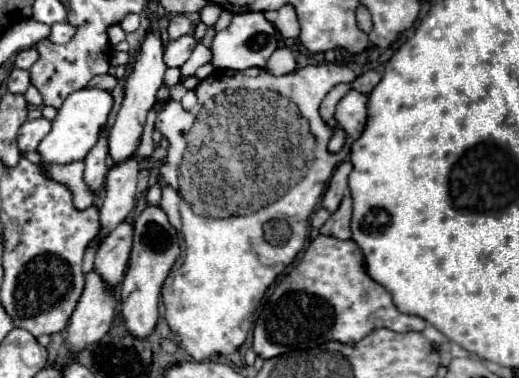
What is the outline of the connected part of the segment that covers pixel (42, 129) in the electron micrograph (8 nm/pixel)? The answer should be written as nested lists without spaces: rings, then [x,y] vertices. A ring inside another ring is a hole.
[[[45,117],[41,119],[35,119],[35,121],[27,121],[21,125],[19,129],[19,149],[23,153],[27,151],[35,151],[37,149],[37,143],[41,143],[41,139],[51,131],[51,121],[47,121]]]

